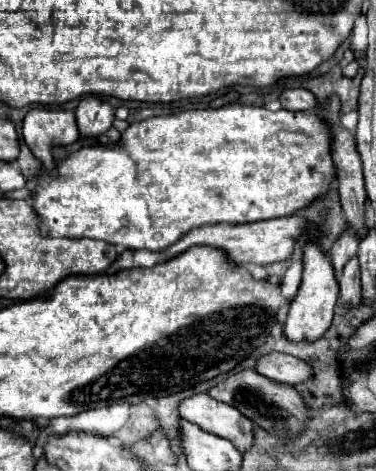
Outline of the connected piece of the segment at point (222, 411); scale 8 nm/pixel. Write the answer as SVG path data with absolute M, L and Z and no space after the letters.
M207 393L185 399L179 413L183 419L203 427L203 431L211 431L213 435L231 441L241 453L247 451L247 447L253 447L253 423L235 411L235 407L219 403Z

